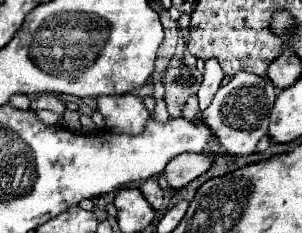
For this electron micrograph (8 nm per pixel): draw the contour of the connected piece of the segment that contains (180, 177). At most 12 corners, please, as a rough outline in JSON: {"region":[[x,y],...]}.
{"region":[[181,154],[163,176],[173,190],[207,172],[213,156]]}

